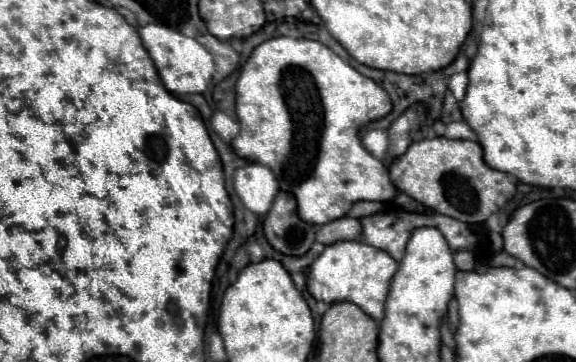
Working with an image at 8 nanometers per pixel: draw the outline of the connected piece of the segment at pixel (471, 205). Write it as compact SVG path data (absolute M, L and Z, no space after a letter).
M446 137L422 139L412 143L402 157L394 159L388 171L398 191L436 213L454 217L472 227L484 225L484 221L502 211L516 193L516 183L508 173L490 169L482 161L482 147L476 141L452 141Z

